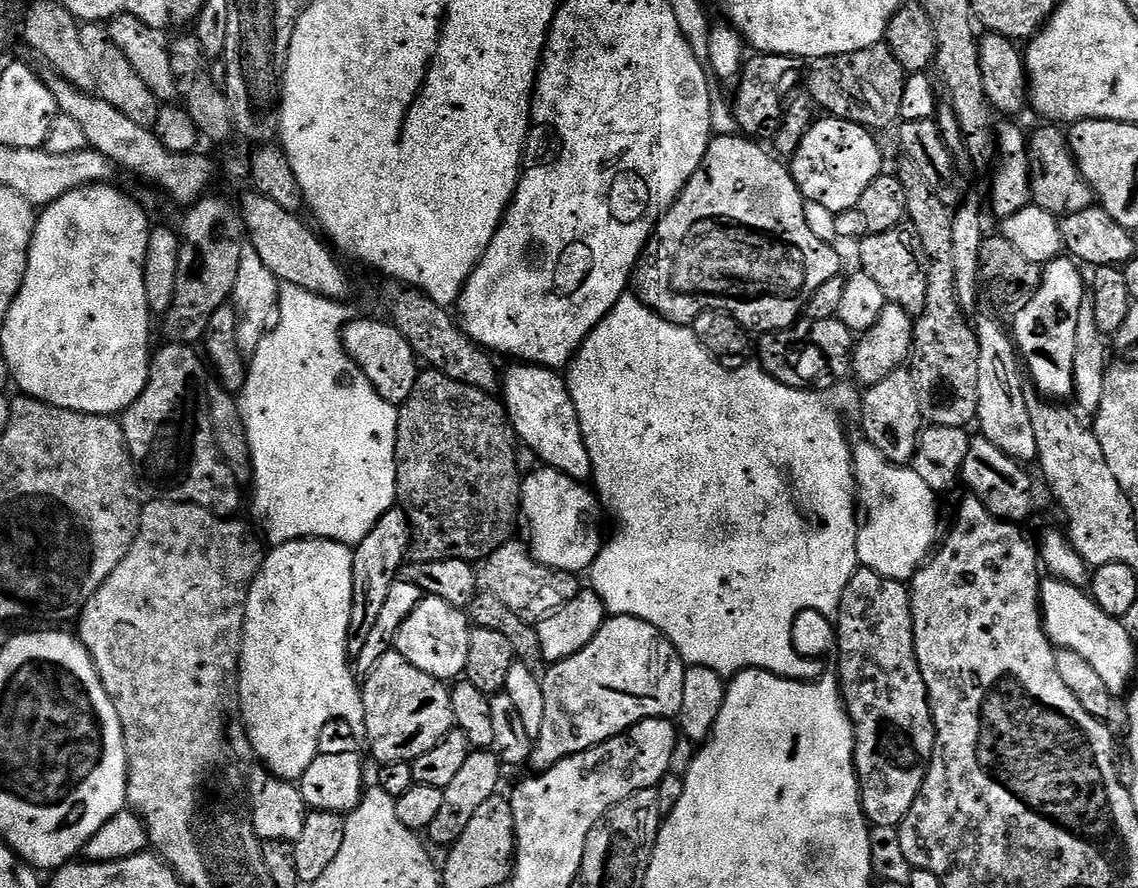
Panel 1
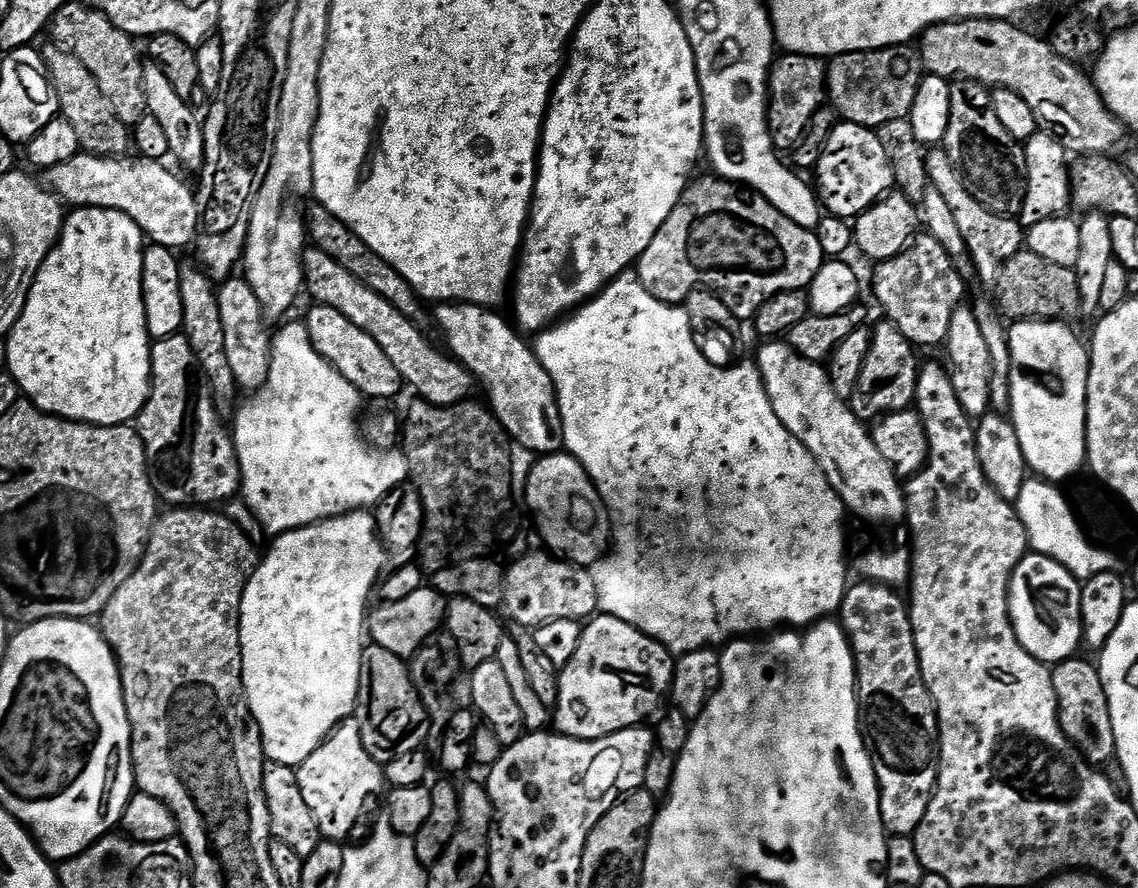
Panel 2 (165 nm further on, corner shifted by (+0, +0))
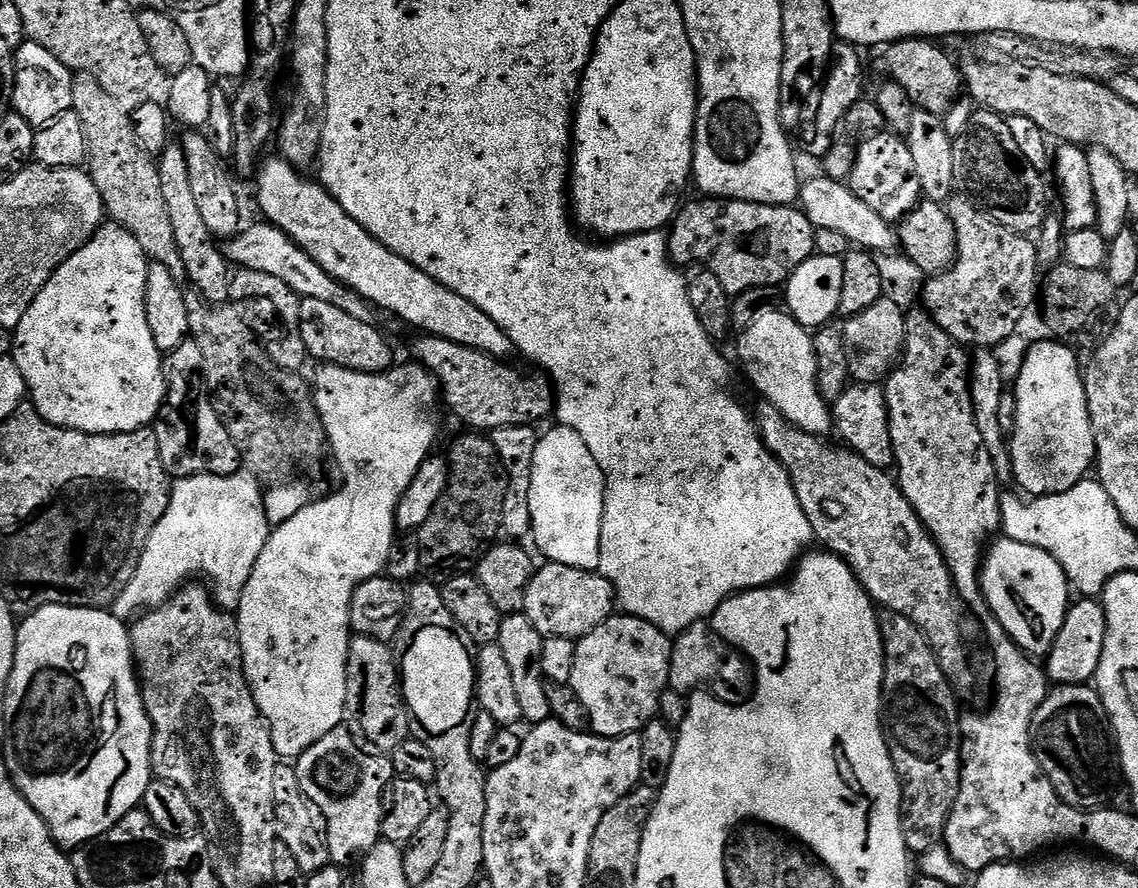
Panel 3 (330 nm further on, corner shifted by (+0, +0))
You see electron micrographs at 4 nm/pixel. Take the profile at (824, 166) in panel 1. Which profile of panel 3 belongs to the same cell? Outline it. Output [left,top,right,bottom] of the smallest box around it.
[846,134,922,222]

